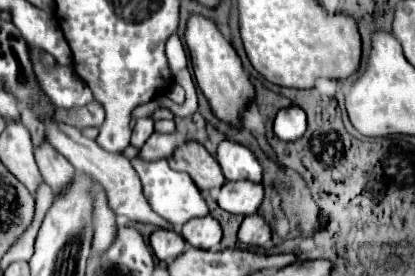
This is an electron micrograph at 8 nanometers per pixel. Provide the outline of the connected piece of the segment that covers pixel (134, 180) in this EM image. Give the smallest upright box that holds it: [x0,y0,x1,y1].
[46,118,174,230]

